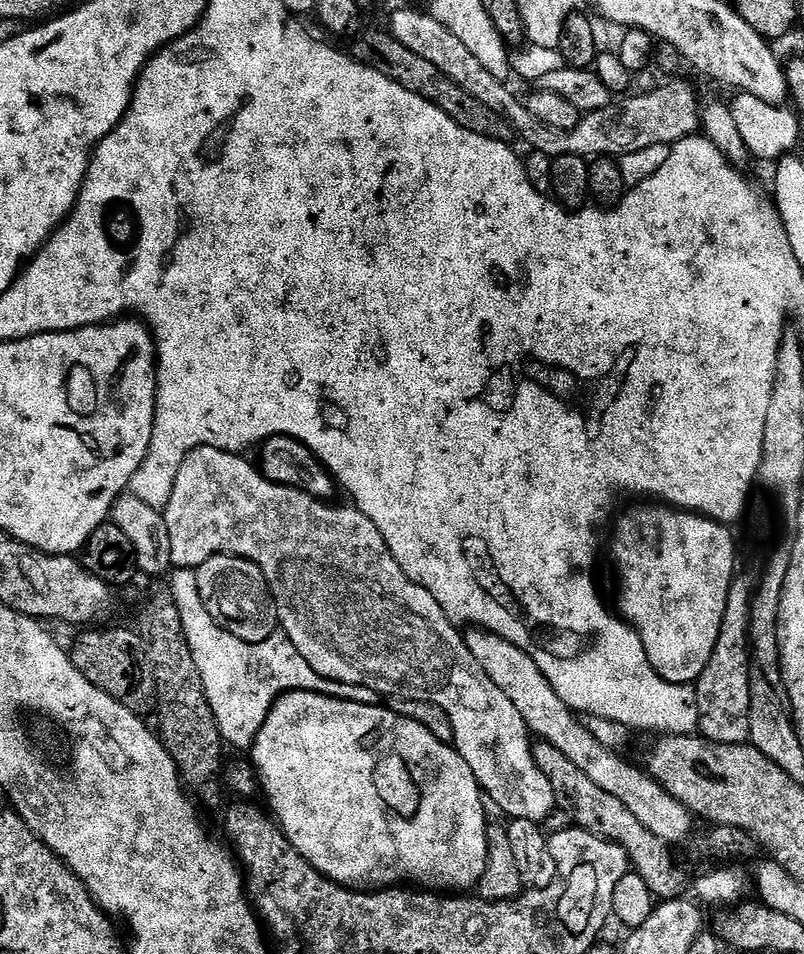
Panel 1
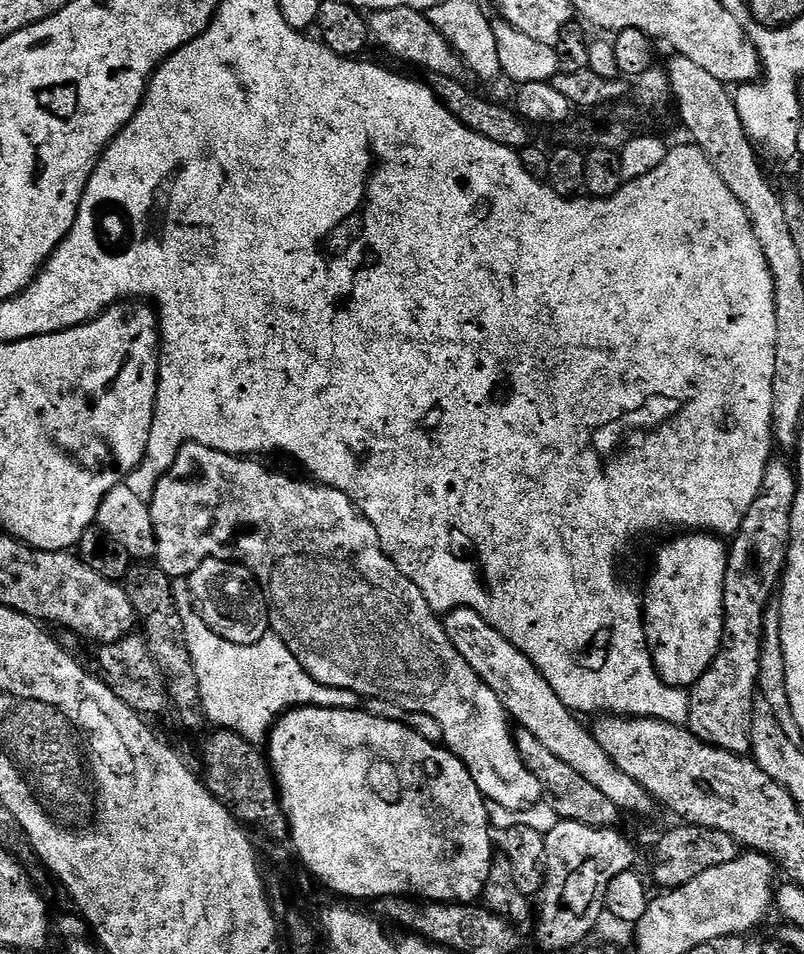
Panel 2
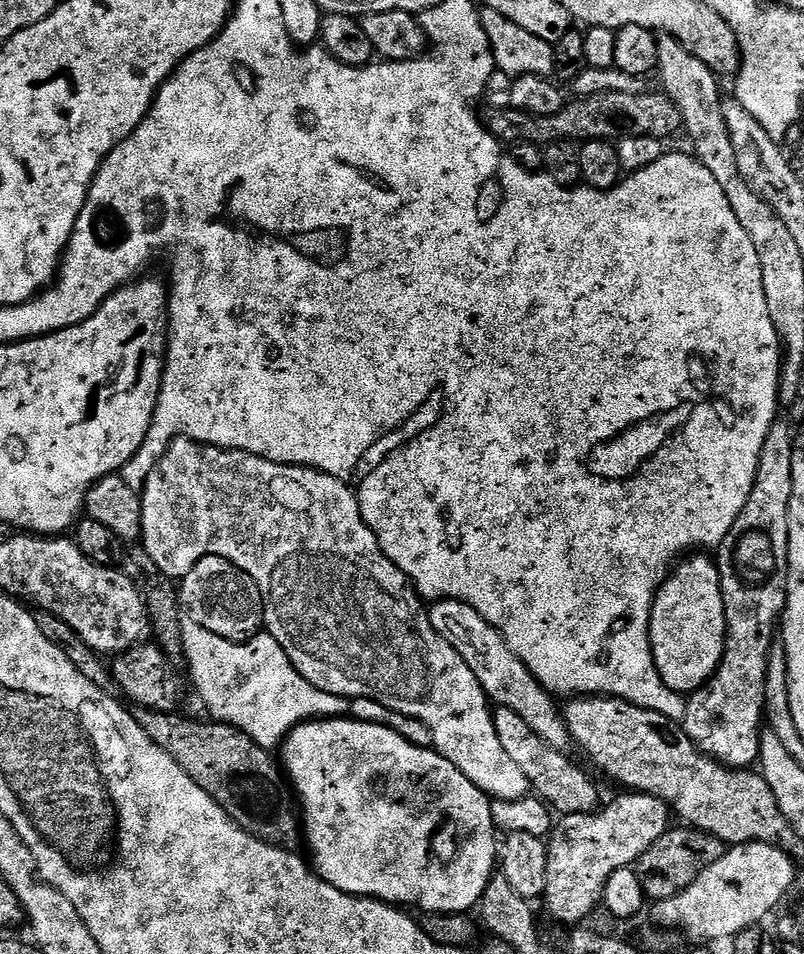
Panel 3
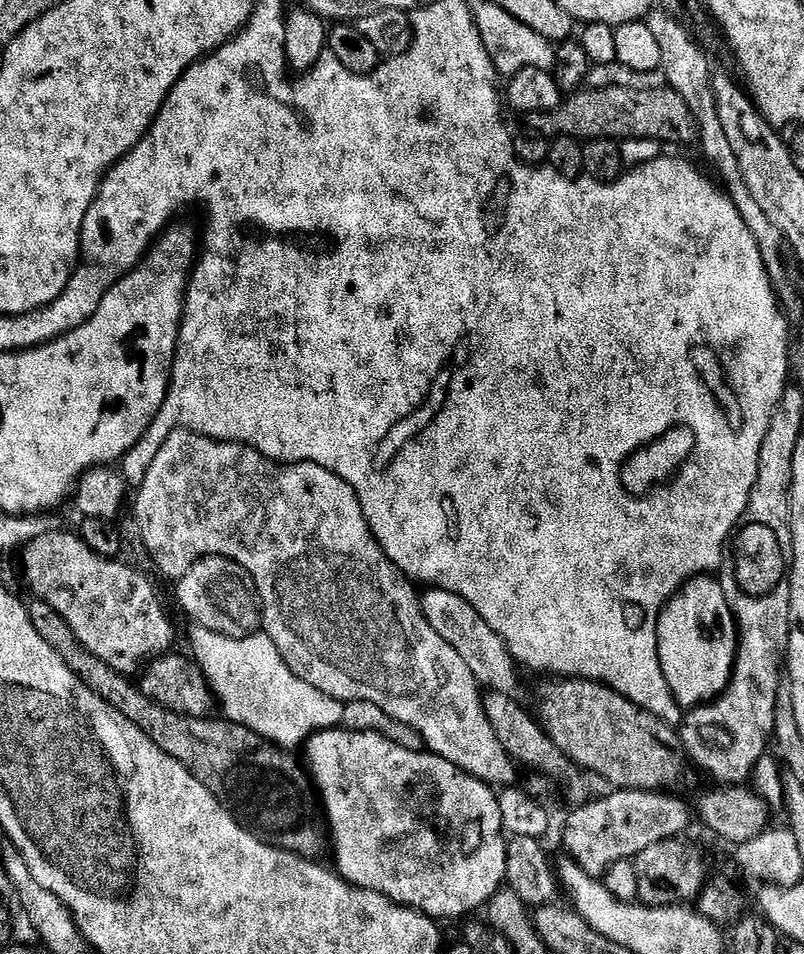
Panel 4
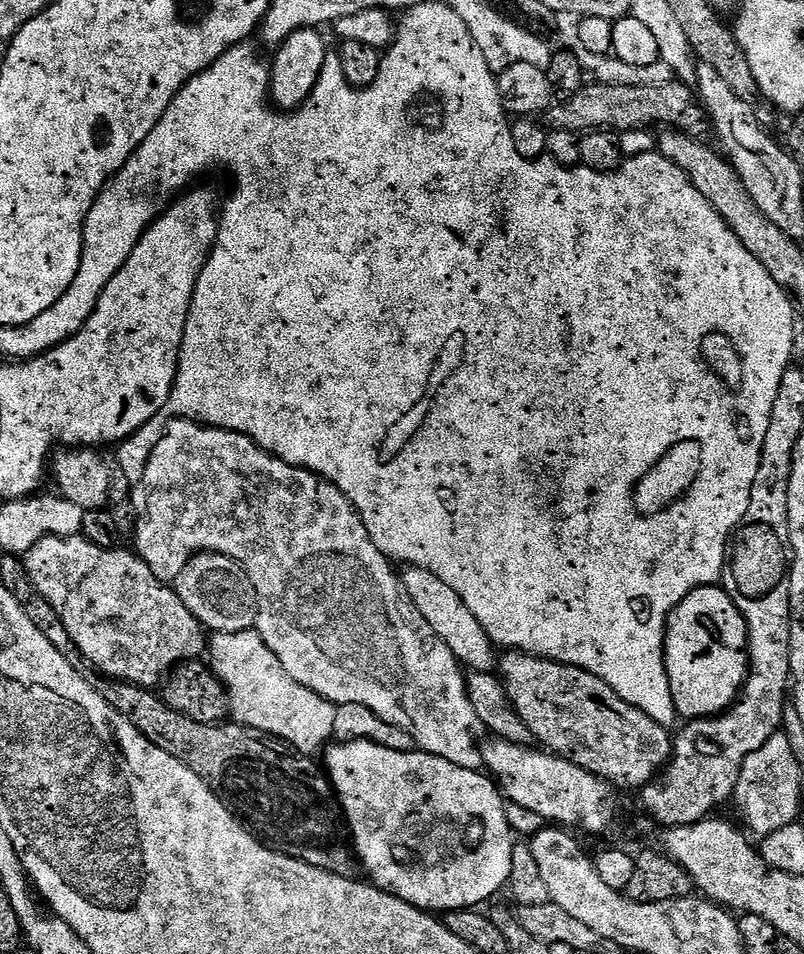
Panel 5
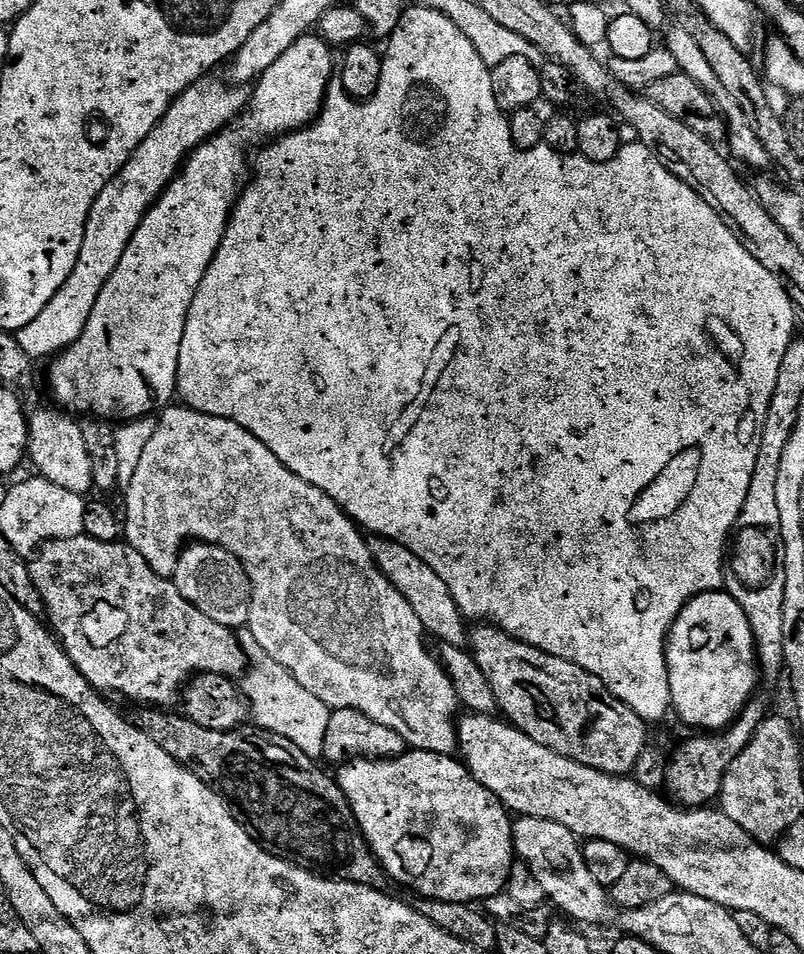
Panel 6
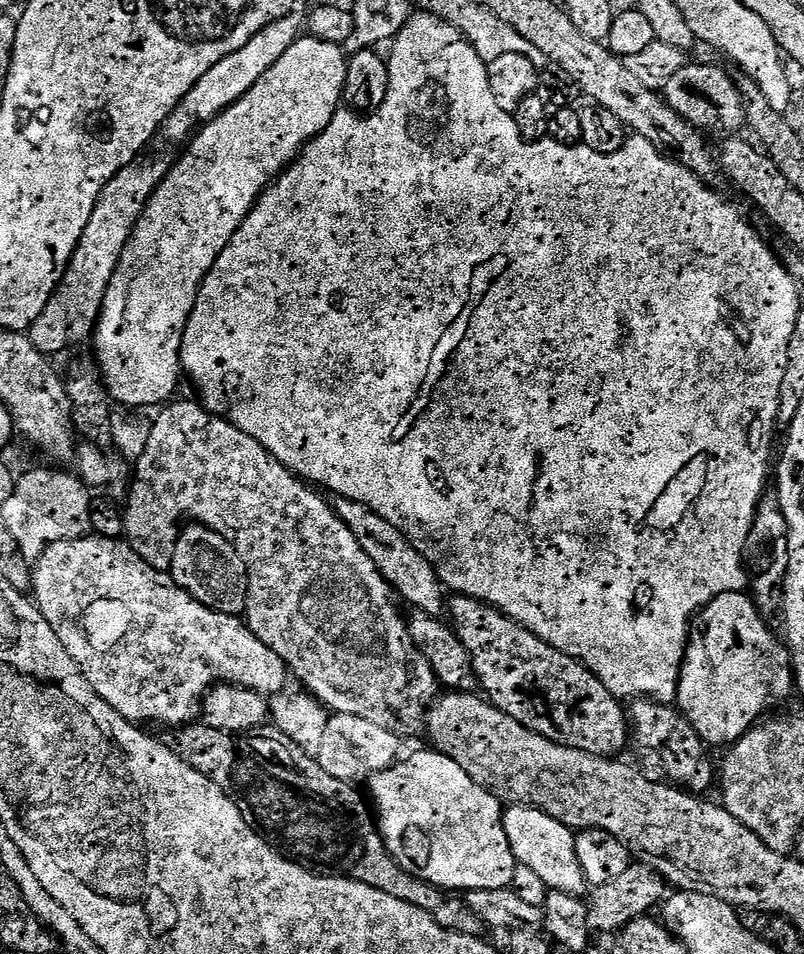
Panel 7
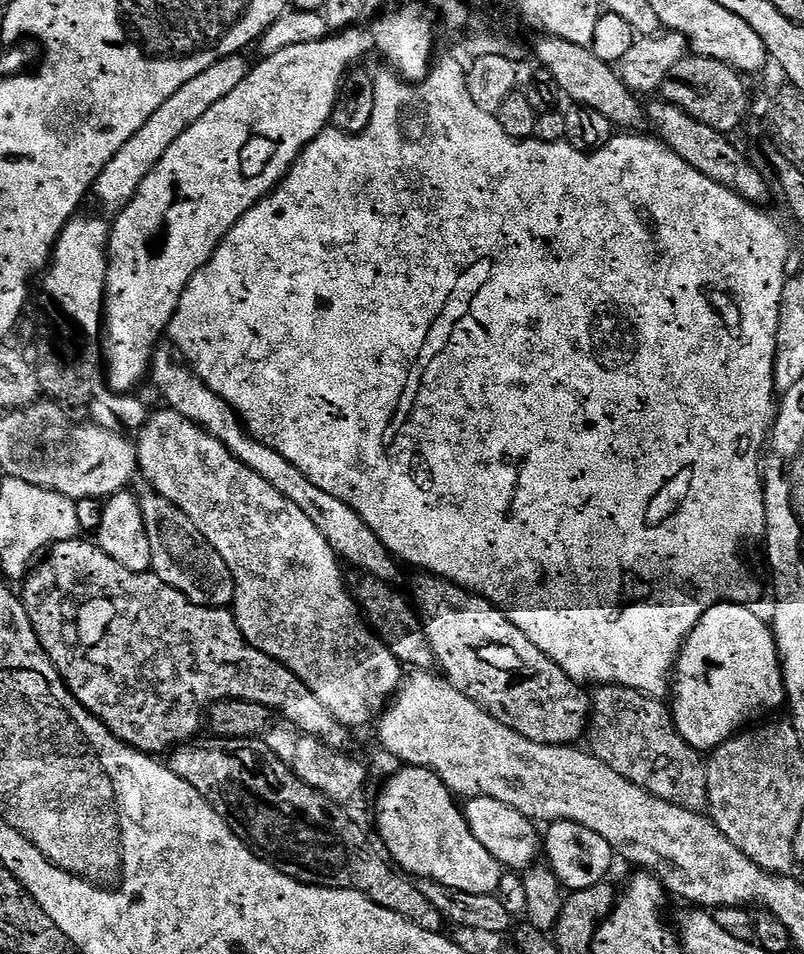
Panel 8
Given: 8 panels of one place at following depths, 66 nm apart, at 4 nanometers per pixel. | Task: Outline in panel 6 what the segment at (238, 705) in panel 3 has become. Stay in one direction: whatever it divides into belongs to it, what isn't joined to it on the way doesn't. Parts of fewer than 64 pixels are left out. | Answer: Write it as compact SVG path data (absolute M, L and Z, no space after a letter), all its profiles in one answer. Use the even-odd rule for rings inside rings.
M241 631L239 638L248 663L242 677L242 691L245 698L248 699L250 716L254 724L256 720L255 727L270 732L274 736L279 736L281 741L287 742L291 747L296 748L301 756L310 758L313 762L323 761L326 726L328 725L330 709L321 700L314 698L314 694L310 694L310 690L306 690L306 686L302 686L302 682L298 682L298 678L294 678L277 660L270 658L270 654L266 654L266 650L262 650L262 646L258 646L252 632Z

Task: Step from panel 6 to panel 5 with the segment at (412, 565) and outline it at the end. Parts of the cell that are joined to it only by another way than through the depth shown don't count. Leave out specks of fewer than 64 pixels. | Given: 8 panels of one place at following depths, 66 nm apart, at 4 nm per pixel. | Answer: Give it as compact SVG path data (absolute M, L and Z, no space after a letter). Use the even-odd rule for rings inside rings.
M408 566L403 571L406 594L410 594L414 606L418 606L418 611L422 613L422 618L430 622L430 630L434 630L434 634L438 634L438 638L450 646L461 665L473 672L493 671L498 664L497 653L492 653L494 645L486 630L482 630L482 622L470 614L466 602L462 602L462 598L458 598L458 594L454 594L454 590L450 590L450 586L446 586L446 582L442 582L442 578L430 570Z

